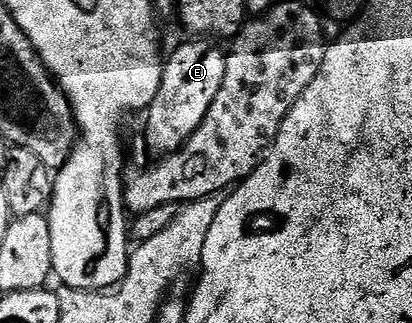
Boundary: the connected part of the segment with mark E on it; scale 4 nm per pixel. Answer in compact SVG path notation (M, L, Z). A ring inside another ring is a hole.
M188 38L169 56L167 53L163 61L162 86L158 86L158 94L154 94L154 102L150 102L143 117L144 144L156 158L173 156L196 133L198 126L202 126L214 98L218 98L226 74L226 52L216 44L219 43L208 38Z

